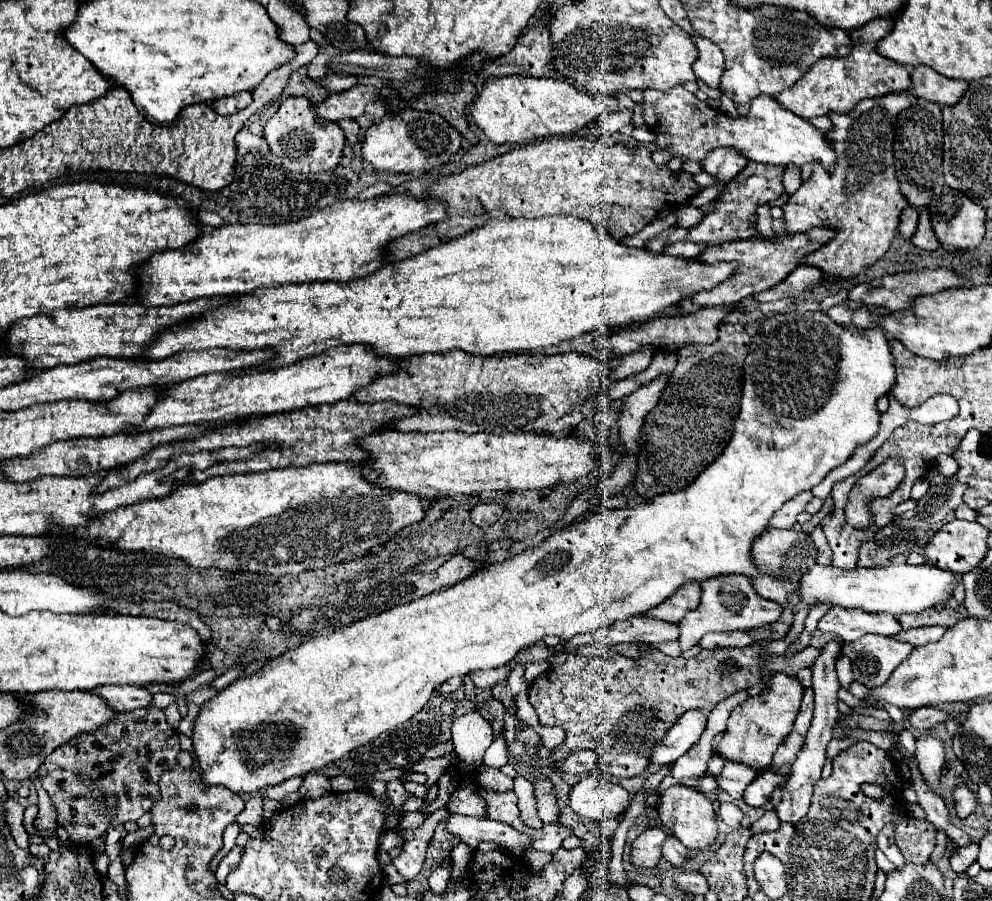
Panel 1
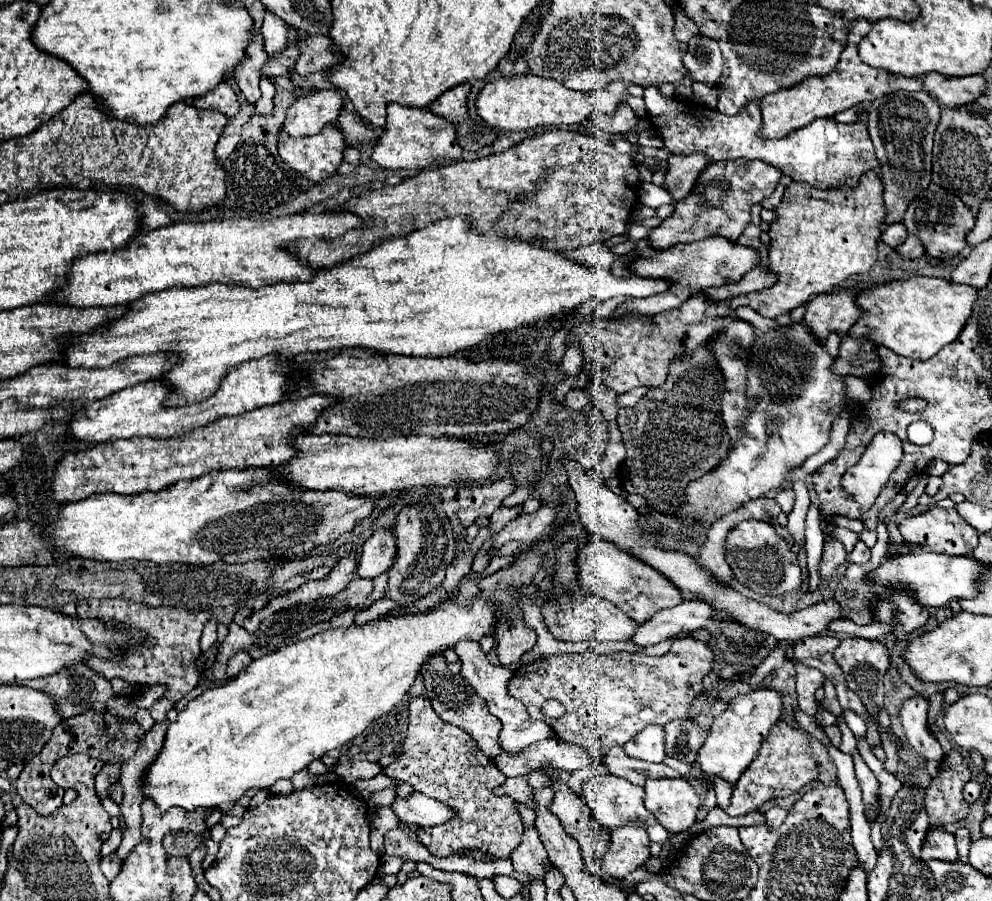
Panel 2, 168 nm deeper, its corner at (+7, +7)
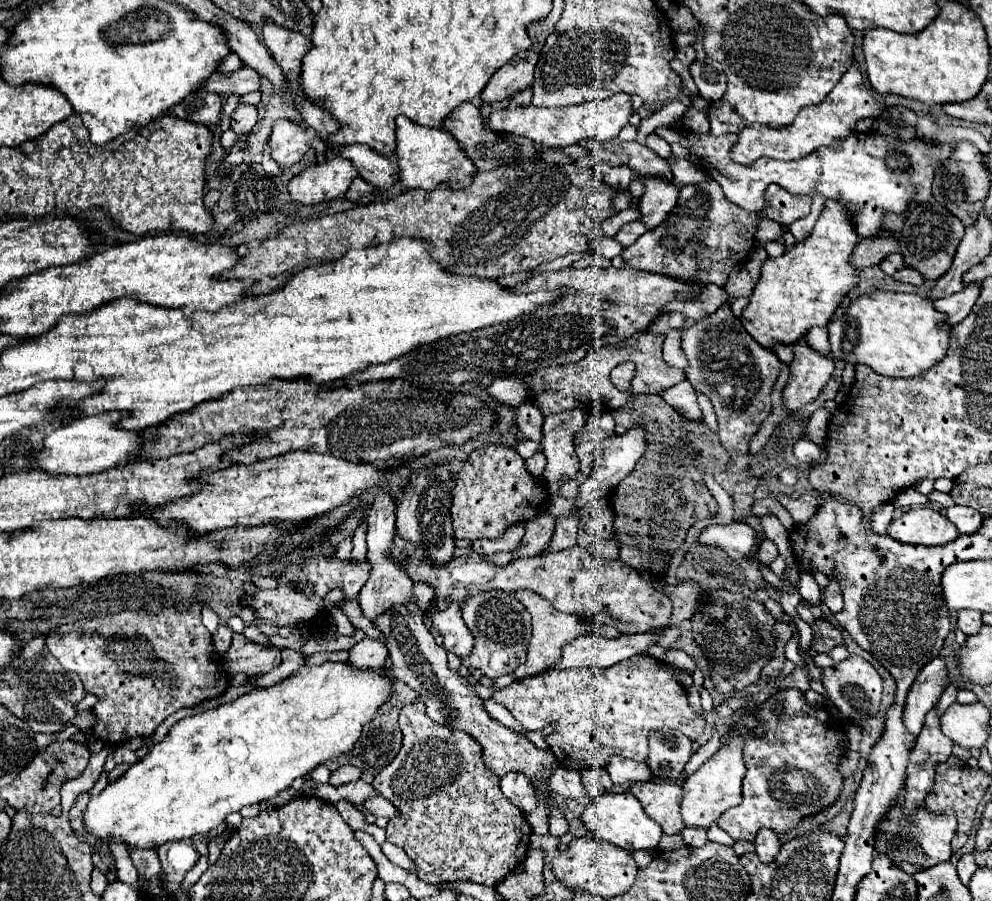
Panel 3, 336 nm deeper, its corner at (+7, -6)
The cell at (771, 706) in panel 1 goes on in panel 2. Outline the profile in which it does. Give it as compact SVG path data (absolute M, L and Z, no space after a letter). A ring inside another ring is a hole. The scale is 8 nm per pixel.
M760 688L752 690L748 694L742 694L734 698L720 716L714 718L714 724L710 728L710 734L704 742L704 746L698 752L698 762L706 774L722 776L730 784L736 784L740 774L750 766L750 762L758 756L760 744L768 736L770 728L780 720L784 706L784 696L778 690Z

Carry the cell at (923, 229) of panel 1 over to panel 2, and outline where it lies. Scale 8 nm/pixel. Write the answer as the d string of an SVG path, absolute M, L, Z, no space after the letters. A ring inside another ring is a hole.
M908 236L900 246L898 246L898 252L904 256L904 258L918 258L924 254L924 246L920 242L918 236Z

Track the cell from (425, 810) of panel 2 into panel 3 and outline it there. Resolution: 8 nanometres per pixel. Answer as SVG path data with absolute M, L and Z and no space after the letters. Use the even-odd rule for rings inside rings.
M380 795L366 799L366 801L362 803L362 807L364 807L368 813L372 813L374 817L386 817L386 819L396 817L396 809L392 809L392 803L386 801L386 799L380 797Z

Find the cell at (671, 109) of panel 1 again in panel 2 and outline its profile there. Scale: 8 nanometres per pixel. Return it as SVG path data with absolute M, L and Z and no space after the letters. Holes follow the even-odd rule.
M648 86L644 88L644 102L646 102L648 118L654 130L660 134L664 148L670 154L704 152L714 162L738 160L738 158L764 160L780 168L782 174L788 174L798 182L808 182L814 188L856 186L858 176L878 168L874 146L866 132L864 122L838 124L832 118L814 120L804 128L792 130L782 140L764 140L760 136L762 112L756 100L750 102L744 110L740 110L736 116L726 116L718 110L696 106L676 96L664 96L658 86ZM696 112L700 112L700 116Z

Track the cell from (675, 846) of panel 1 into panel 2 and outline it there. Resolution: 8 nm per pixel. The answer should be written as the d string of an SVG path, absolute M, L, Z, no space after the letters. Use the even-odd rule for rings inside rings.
M598 774L598 776L588 778L582 784L582 800L590 808L592 816L602 826L608 826L608 828L616 828L616 826L642 826L642 828L646 828L646 832L648 832L648 836L650 836L652 842L664 844L668 840L670 832L664 826L660 826L658 820L644 808L642 798L644 798L644 788L634 786L628 780L618 778L618 776L612 776L612 774L606 774L606 776L600 776Z

